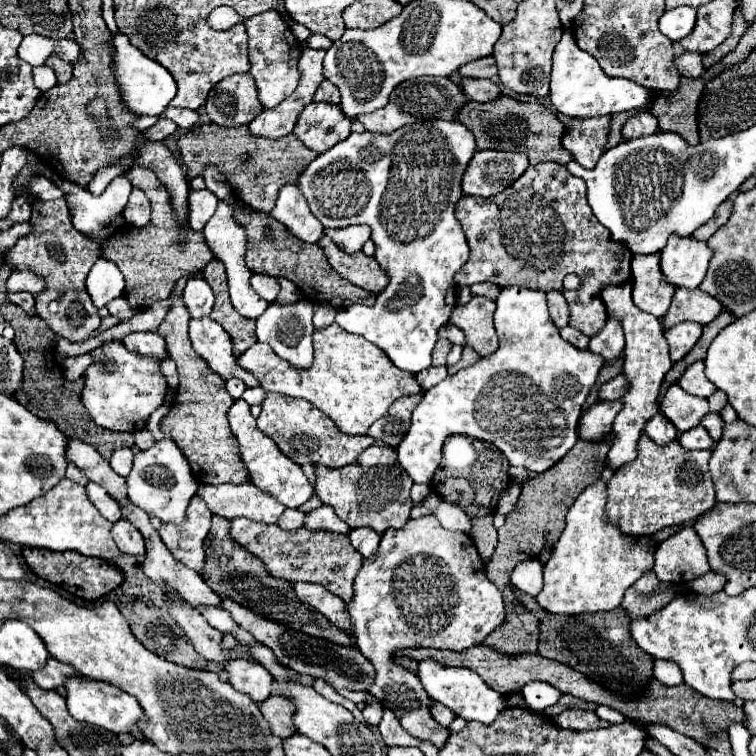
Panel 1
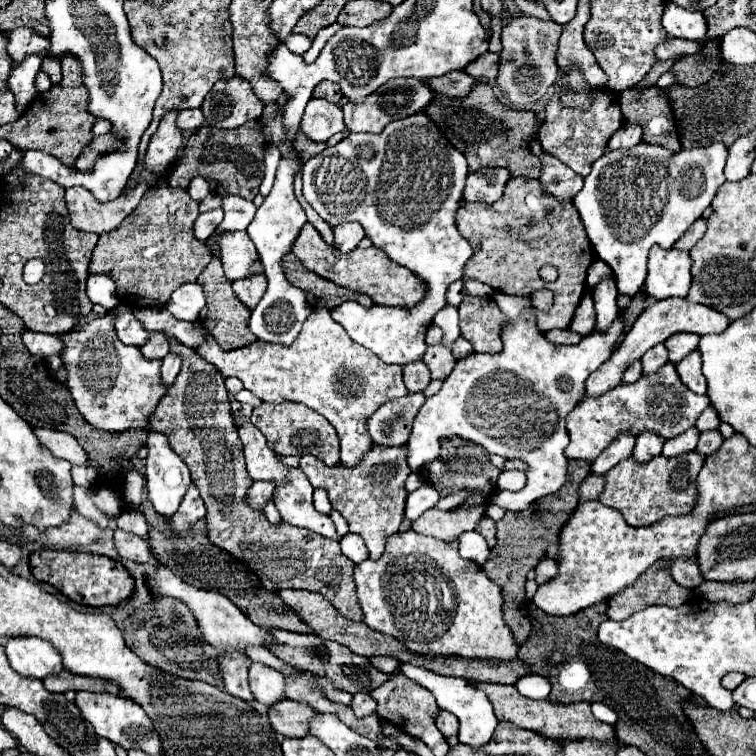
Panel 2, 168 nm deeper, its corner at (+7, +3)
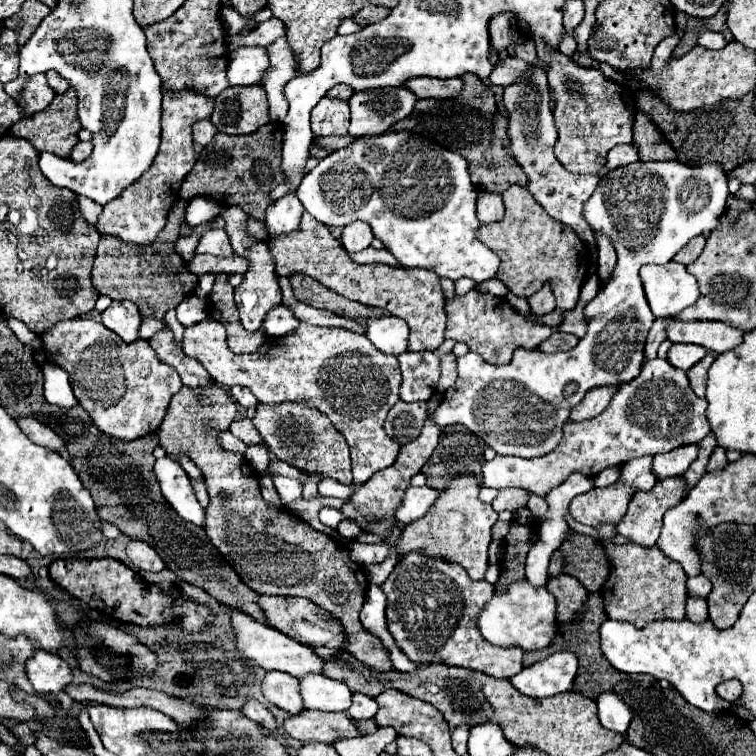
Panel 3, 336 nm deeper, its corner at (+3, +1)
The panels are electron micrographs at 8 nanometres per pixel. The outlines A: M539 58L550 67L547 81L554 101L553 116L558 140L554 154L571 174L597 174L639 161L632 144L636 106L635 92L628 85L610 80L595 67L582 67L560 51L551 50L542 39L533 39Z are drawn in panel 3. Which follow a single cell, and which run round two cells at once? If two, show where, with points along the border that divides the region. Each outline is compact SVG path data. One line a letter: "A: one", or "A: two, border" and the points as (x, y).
A: two, border (631, 143), (615, 145), (606, 155), (604, 169)

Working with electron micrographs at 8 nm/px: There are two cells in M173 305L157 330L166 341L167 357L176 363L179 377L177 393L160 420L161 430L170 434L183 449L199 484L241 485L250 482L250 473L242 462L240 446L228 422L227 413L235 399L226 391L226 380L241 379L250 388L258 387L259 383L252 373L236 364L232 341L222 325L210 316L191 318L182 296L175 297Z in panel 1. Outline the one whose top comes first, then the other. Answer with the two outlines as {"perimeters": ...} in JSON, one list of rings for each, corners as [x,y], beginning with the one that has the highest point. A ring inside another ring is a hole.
{"perimeters":[[[[182,296],[174,298],[174,306],[160,323],[157,332],[166,341],[167,357],[174,363],[179,377],[177,393],[169,402],[169,410],[160,420],[163,433],[170,434],[183,449],[192,474],[203,485],[241,485],[250,482],[250,473],[241,459],[240,446],[232,433],[227,413],[235,402],[226,391],[226,380],[194,351],[188,334],[190,312]]],[[[190,318],[188,336],[194,351],[224,380],[241,379],[247,387],[258,387],[259,383],[252,373],[244,371],[236,364],[236,356],[232,353],[233,345],[228,333],[222,325],[210,318]]]]}

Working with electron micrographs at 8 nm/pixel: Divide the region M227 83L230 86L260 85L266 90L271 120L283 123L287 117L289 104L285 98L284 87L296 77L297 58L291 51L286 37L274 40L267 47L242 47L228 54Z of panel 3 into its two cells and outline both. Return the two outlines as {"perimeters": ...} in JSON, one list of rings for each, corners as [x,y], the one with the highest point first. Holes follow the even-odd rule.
{"perimeters":[[[[285,36],[274,40],[274,43],[266,47],[266,51],[270,62],[269,70],[265,71],[257,84],[266,90],[271,120],[283,123],[289,109],[284,87],[296,77],[297,58]]],[[[242,47],[228,54],[227,83],[230,86],[256,85],[266,70],[269,59],[266,47]]]]}

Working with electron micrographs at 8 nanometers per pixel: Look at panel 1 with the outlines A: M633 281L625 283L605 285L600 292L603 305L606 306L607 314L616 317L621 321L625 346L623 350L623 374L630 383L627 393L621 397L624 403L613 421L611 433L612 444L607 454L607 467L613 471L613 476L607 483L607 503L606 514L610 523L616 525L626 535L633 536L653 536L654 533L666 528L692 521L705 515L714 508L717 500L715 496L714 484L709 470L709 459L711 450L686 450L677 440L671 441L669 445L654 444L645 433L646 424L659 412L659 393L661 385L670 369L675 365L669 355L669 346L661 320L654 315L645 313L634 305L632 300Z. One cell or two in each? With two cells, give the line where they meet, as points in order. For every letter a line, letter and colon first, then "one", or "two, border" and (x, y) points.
A: two, border (642, 431), (637, 441), (637, 455), (632, 461), (622, 464), (613, 471)

